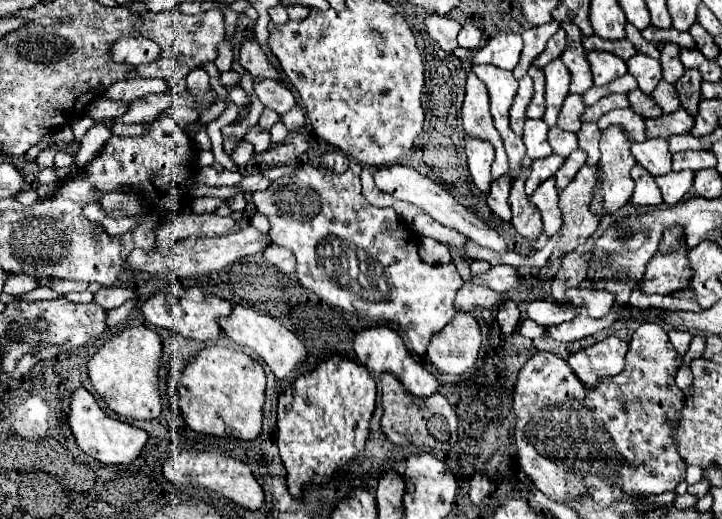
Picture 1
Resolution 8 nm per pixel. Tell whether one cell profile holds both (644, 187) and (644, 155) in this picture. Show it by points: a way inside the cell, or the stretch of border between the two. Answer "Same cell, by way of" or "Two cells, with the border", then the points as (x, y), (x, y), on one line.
Two cells, with the border (636, 163), (639, 164), (639, 166), (642, 166), (644, 168), (644, 171), (649, 172), (649, 174), (652, 174), (654, 177)

